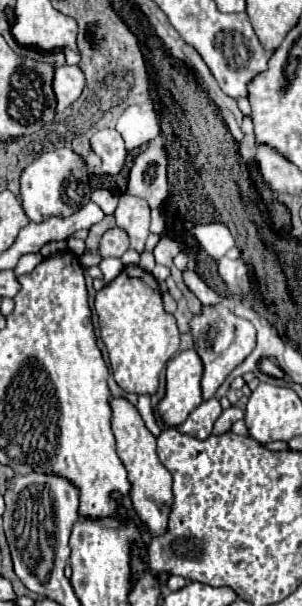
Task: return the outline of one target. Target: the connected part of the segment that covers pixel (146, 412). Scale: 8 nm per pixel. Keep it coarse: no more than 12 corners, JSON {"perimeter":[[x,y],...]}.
{"perimeter":[[138,397],[138,411],[144,419],[146,429],[154,437],[160,435],[156,425],[150,397]]}

